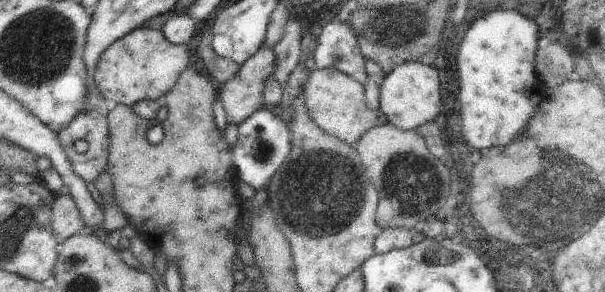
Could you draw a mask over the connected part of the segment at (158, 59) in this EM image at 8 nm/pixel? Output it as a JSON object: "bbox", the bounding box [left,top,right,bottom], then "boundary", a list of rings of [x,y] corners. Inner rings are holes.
{"bbox":[96,27,188,107],"boundary":[[[139,27],[116,40],[100,56],[96,66],[96,83],[110,105],[132,107],[143,99],[156,101],[177,84],[181,73],[188,67],[187,45],[169,42],[163,31]]]}

